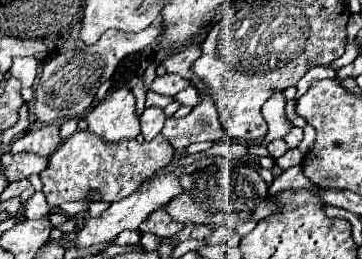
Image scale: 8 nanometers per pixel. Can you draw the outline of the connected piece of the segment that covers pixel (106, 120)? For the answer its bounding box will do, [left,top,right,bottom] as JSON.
[88,88,140,142]

